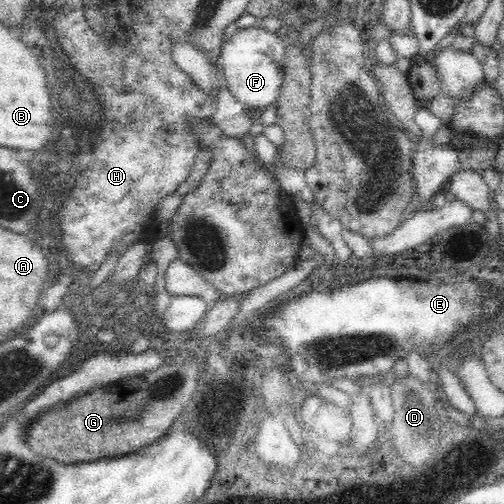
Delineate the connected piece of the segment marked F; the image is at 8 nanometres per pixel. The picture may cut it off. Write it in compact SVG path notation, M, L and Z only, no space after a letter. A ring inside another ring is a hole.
M259 25L242 28L227 41L222 54L222 73L228 90L238 101L253 106L269 107L280 96L280 86L284 80L284 52L286 39L281 39L274 31Z

